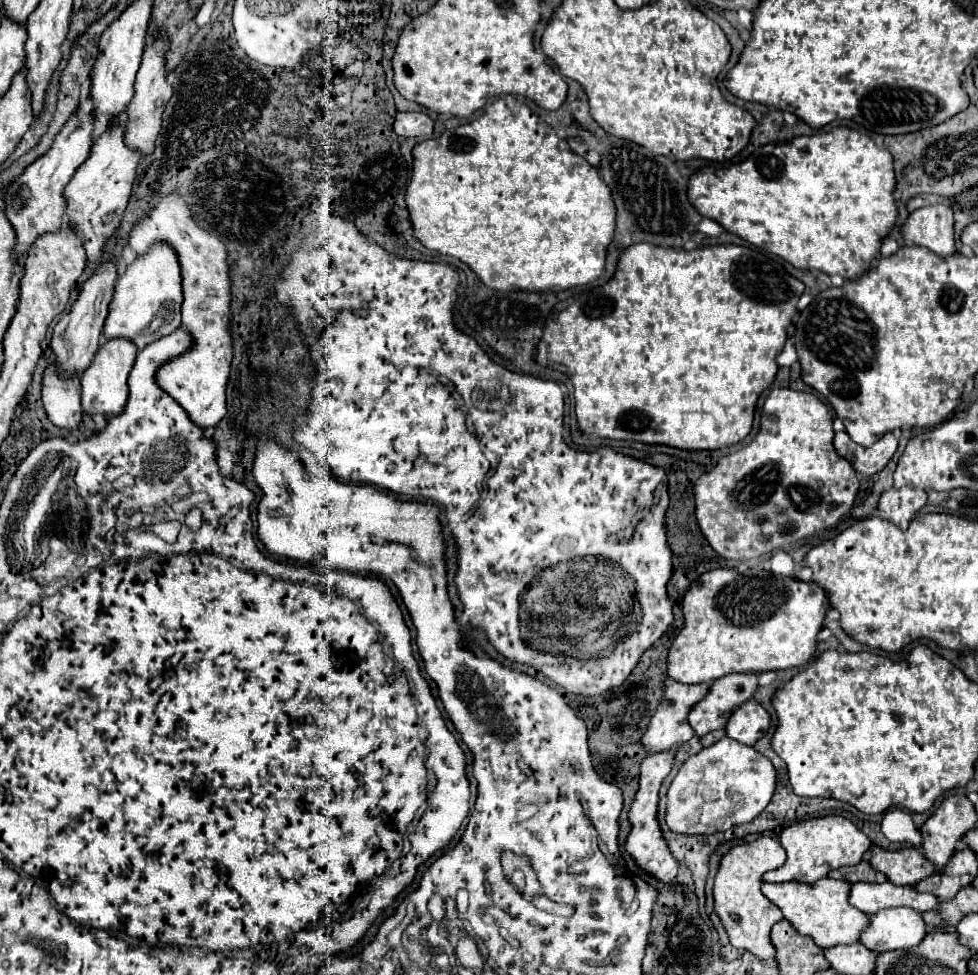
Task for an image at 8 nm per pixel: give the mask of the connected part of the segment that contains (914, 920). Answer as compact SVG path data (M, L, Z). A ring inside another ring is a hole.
M909 907L881 909L869 917L869 925L861 931L859 943L875 953L911 949L925 933L927 927L919 911L911 911Z

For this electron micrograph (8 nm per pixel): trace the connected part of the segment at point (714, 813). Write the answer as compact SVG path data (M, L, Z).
M723 737L681 765L667 791L665 821L673 833L685 835L717 833L749 823L771 801L775 775L775 767L767 757L759 755L753 747Z

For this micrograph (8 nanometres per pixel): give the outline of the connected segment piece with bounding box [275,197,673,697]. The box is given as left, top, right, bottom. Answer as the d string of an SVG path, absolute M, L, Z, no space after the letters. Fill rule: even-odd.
M319 197L319 207L317 207L315 215L317 215L317 221L313 225L313 231L305 237L305 247L299 249L293 255L291 263L283 271L283 279L277 283L277 289L275 289L279 299L283 299L287 305L291 305L293 315L301 323L299 327L301 327L303 337L307 337L305 341L311 349L311 359L319 369L319 371L316 371L315 385L313 385L313 391L311 391L311 405L309 405L311 419L307 419L309 413L301 413L301 417L297 417L299 425L293 433L295 441L305 445L313 455L317 455L321 465L329 465L333 469L333 473L339 479L347 481L347 483L375 485L375 487L383 487L383 489L389 489L393 493L405 495L405 497L431 499L431 501L445 507L449 527L451 527L451 531L457 539L457 545L459 545L459 551L457 551L459 553L459 571L457 571L455 583L457 583L459 597L465 605L465 623L473 623L473 625L483 627L489 641L495 645L495 649L501 655L505 655L507 659L517 661L517 663L533 665L537 671L543 671L551 681L555 681L559 687L563 687L565 691L569 691L573 695L593 697L593 695L601 695L601 693L609 691L611 687L621 685L627 679L627 675L633 671L633 667L637 665L643 651L649 649L665 633L665 629L673 623L673 605L671 605L671 601L667 597L667 589L665 589L667 581L671 579L671 549L667 545L665 523L663 523L663 515L665 515L670 503L667 489L659 489L659 495L655 497L655 503L653 503L655 489L665 481L665 471L659 469L659 467L653 467L649 463L643 463L639 459L615 453L610 447L601 447L595 453L581 453L581 451L569 449L565 445L563 421L565 404L559 385L555 381L543 381L543 379L537 379L537 377L531 377L531 375L519 375L519 373L507 371L505 367L493 363L487 357L487 353L477 347L475 339L471 339L471 337L467 337L467 335L463 335L461 331L455 329L455 325L453 325L453 305L455 305L455 299L457 299L455 289L459 285L459 275L449 265L407 261L407 259L385 253L383 249L379 249L379 245L365 239L355 229L355 225L351 221L341 219L331 209L331 199ZM331 313L335 313L335 321L321 335L319 333L321 323L325 323L325 317L329 317ZM503 377L505 377L505 387L509 389L509 401L503 405L503 411L481 411L481 409L473 407L471 395L473 395L473 389L479 385L479 381L481 379L503 379ZM603 535L607 535L607 563L613 563L615 567L621 569L621 575L625 577L625 583L631 587L631 609L639 607L639 623L635 623L635 631L623 631L619 635L619 639L615 639L615 647L595 651L593 659L577 659L577 657L553 655L553 653L539 651L539 645L537 643L533 645L533 639L529 643L529 639L521 637L521 621L519 621L521 593L527 589L527 585L539 573L539 567L551 567L551 565L557 565L561 561L575 559L575 557L605 559L605 555L603 555Z

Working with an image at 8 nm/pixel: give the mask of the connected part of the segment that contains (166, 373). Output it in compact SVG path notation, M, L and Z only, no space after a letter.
M177 191L163 197L143 219L139 219L133 225L131 235L129 235L129 245L135 249L137 255L141 255L157 239L165 239L167 243L171 243L171 247L175 247L175 251L179 251L179 263L181 263L181 271L183 271L183 297L185 297L185 301L183 301L183 329L187 329L193 337L193 347L185 355L179 355L179 357L167 361L167 365L159 367L157 383L161 385L161 389L165 393L169 393L189 413L189 417L199 427L203 427L203 429L217 427L217 423L227 413L225 389L227 389L227 381L229 381L229 373L231 373L231 359L233 359L231 279L229 279L229 265L227 265L227 247L217 235L213 235L205 227L201 227L201 223L195 219L195 213L189 207L189 203Z

